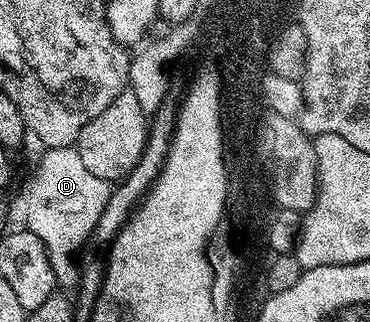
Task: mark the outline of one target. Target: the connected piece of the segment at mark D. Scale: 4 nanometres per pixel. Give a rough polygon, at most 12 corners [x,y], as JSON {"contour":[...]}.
{"contour":[[75,145],[43,151],[24,206],[61,287],[113,187]]}

